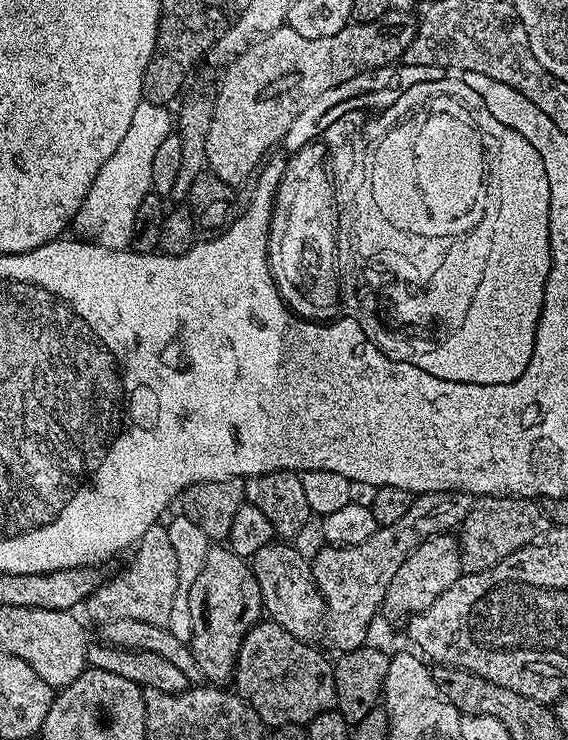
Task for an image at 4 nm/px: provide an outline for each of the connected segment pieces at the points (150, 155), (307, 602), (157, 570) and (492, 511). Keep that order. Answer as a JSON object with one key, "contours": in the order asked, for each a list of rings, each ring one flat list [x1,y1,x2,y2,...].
{"contours":[[[141,99,122,143,114,154,110,154,110,158,106,158,102,170,98,170,94,186,90,186,78,214,72,220,71,231,79,239,107,248,127,249,131,245,138,206,142,206,145,196,152,192,154,153,158,145,166,142,166,138,174,132,174,116,168,111,165,105]],[[274,540,258,550,250,558,252,573,258,582,267,617,295,637,308,640,312,638,311,635,319,624,321,627,323,623,326,614,324,598,316,590,309,559,306,556,304,558,298,549,288,544,291,543]],[[157,522,142,534,131,553,132,561,113,580,97,583,88,595,86,609,96,622,118,618,138,618,138,622,167,625,174,590,178,590,178,558,170,543,168,529]],[[482,496,473,503,470,514,460,523,460,561,464,572,481,572,493,568,502,558,522,550,545,531,546,519,535,499,522,496]]]}

